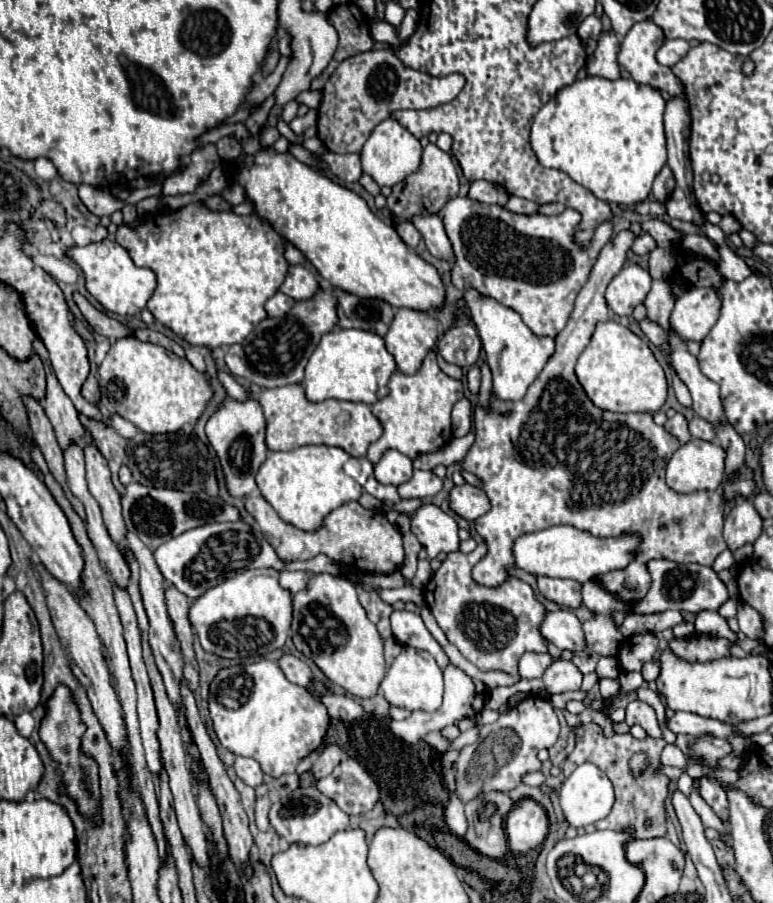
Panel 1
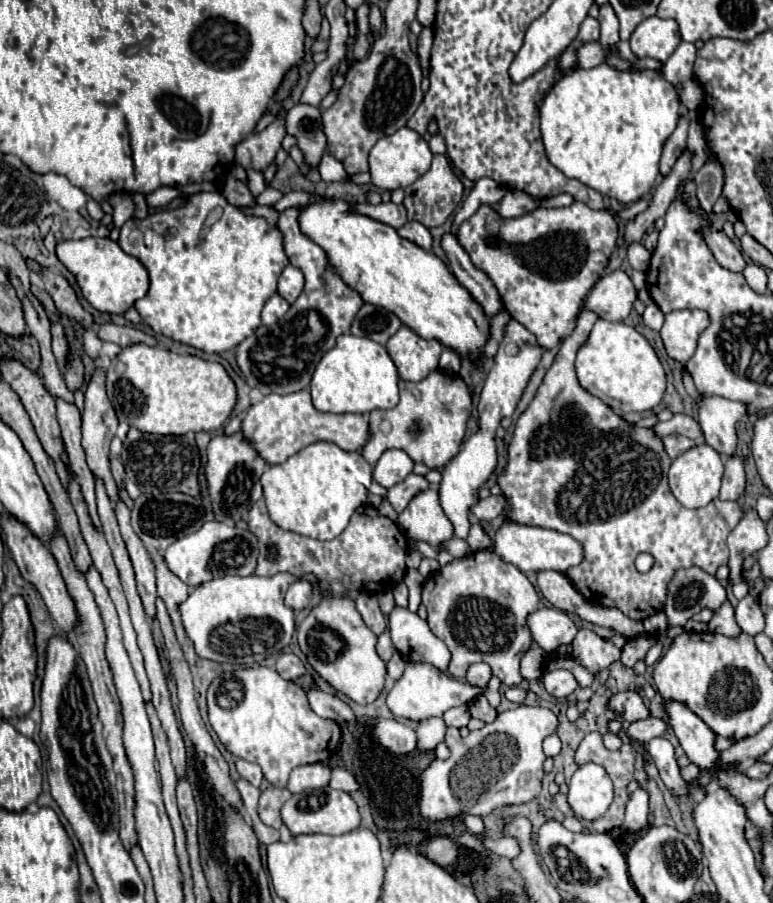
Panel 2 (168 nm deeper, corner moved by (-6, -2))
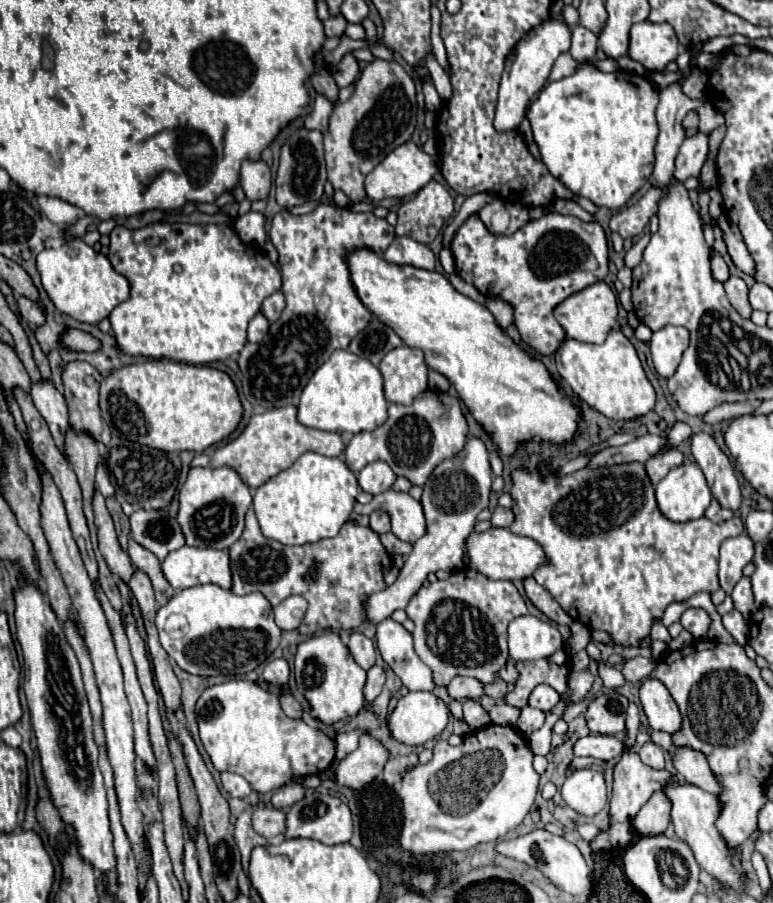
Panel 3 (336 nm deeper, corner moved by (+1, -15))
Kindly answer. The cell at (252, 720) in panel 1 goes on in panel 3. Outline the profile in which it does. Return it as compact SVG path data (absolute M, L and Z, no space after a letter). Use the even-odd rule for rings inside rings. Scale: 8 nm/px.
M231 680L225 684L217 684L207 688L197 700L197 722L201 742L211 756L213 766L219 772L235 772L241 774L255 792L271 794L277 788L291 782L291 778L305 778L311 774L321 774L335 758L335 740L323 734L317 728L307 726L303 720L293 720L285 716L279 704L279 696L263 690L255 682L247 680Z

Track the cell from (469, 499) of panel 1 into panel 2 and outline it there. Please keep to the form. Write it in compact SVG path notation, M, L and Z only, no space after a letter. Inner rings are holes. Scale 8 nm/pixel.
M490 495L486 499L480 499L478 505L472 507L472 513L476 515L476 519L490 523L492 519L500 517L504 513L504 509L506 509L506 497L502 497L502 495L496 495L496 497Z

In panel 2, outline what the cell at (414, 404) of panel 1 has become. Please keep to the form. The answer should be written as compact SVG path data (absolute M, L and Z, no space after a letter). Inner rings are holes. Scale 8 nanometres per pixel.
M436 369L418 383L400 381L400 403L394 409L370 413L370 437L362 447L362 455L370 465L376 465L376 461L386 449L402 449L410 455L414 463L422 463L428 469L442 469L448 463L448 459L452 459L452 455L460 451L470 413L470 389L458 375L448 375ZM414 389L422 389L422 395L416 397ZM380 417L386 417L392 423L392 431L388 435L382 435L378 431Z

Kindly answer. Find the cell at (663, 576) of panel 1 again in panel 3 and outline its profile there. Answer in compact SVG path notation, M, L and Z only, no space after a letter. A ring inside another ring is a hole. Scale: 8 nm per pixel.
M687 608L681 618L679 618L681 626L685 630L689 630L697 640L705 640L707 638L707 630L711 624L709 614L703 608Z

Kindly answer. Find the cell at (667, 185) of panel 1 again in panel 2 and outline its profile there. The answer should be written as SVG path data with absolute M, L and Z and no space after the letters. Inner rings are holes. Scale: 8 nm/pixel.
M682 113L680 121L674 129L674 133L668 137L668 141L664 143L664 151L662 151L662 159L660 159L660 173L666 175L672 165L676 163L676 159L682 155L682 151L686 149L686 135L688 135L688 125L690 125L692 113Z

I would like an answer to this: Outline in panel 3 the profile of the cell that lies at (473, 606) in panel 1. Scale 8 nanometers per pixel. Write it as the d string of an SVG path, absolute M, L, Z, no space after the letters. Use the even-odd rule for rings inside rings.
M463 568L453 572L447 580L437 580L431 584L423 584L419 592L409 600L405 608L407 616L415 622L413 640L415 640L415 652L429 664L433 670L435 686L445 688L451 678L455 676L473 676L485 684L493 684L499 680L499 672L505 666L509 658L507 648L507 626L513 618L527 614L525 600L509 580L489 580L487 576L481 576L473 568Z

